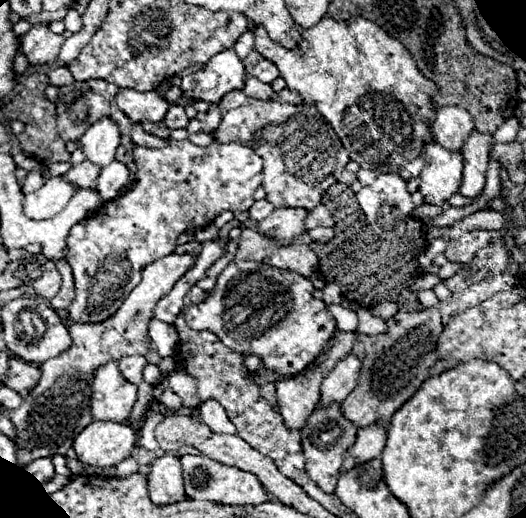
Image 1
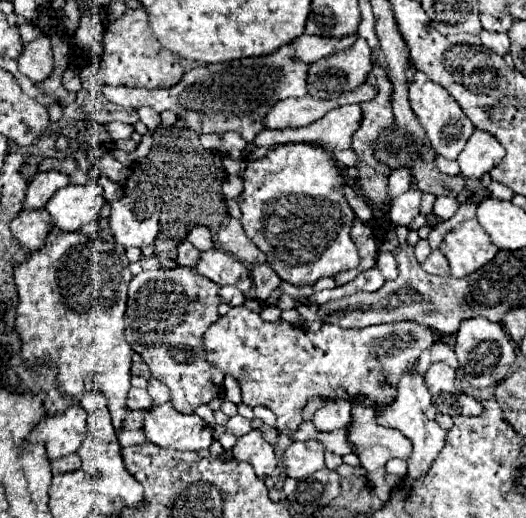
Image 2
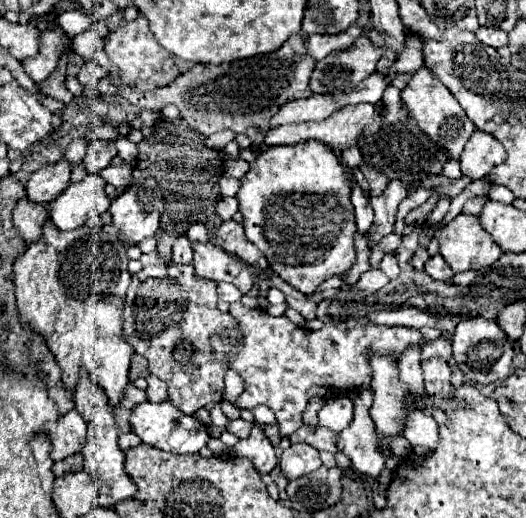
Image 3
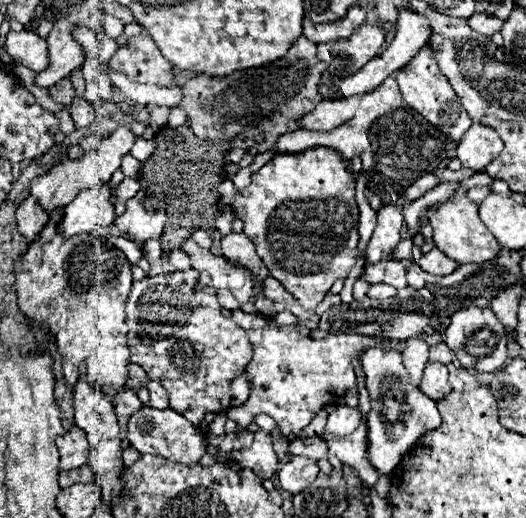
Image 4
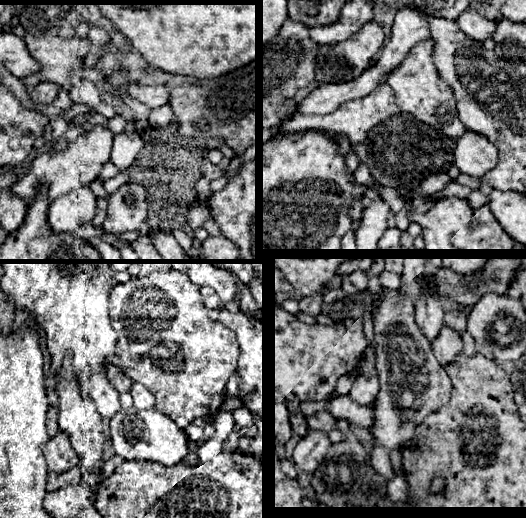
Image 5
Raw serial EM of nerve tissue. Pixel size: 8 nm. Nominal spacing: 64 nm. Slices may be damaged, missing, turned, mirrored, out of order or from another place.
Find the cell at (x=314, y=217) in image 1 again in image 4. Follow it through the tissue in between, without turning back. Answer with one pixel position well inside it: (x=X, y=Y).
(x=180, y=258)

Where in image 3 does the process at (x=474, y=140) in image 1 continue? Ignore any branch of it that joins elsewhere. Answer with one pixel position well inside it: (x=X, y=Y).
(x=47, y=183)

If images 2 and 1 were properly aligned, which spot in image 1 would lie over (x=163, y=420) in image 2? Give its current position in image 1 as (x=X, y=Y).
(x=235, y=72)

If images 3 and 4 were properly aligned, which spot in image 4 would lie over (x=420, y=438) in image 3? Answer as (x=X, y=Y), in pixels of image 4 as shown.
(x=423, y=447)

